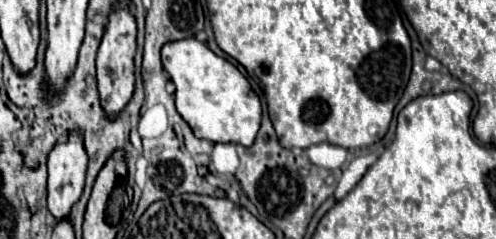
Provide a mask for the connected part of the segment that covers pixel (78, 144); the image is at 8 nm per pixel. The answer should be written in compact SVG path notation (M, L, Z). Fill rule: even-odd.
M77 131L69 133L67 143L57 143L49 153L49 181L47 181L47 209L55 223L71 215L85 185L87 153Z

